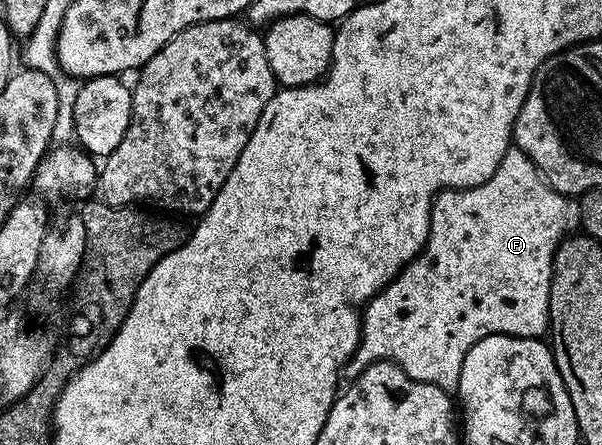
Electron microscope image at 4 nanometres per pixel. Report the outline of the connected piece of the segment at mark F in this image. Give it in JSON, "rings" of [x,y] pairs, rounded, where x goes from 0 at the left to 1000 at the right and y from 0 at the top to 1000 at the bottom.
{"rings":[[[855,326],[844,333],[834,353],[827,380],[821,380],[821,398],[814,398],[801,416],[792,420],[767,420],[731,431],[718,452],[718,485],[714,488],[714,515],[711,539],[698,564],[698,575],[686,591],[671,598],[658,625],[646,631],[636,654],[630,654],[620,672],[605,683],[598,721],[598,771],[591,780],[583,807],[575,818],[580,845],[590,847],[616,816],[643,811],[658,816],[683,852],[693,852],[703,861],[713,861],[723,870],[733,870],[736,879],[751,883],[764,867],[764,840],[767,838],[767,811],[774,811],[774,793],[816,753],[852,753],[862,762],[887,762],[912,742],[910,688],[914,685],[914,640],[917,638],[917,593],[924,587],[924,564],[930,557],[930,544],[940,535],[947,515],[960,501],[960,474],[952,449],[945,440],[927,434],[905,407],[904,396],[874,353],[874,344],[862,339]]]}

